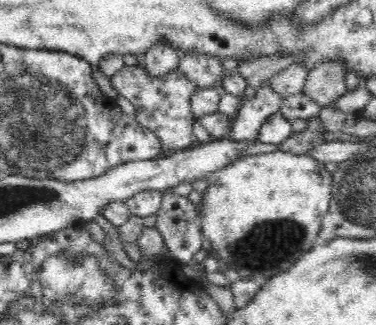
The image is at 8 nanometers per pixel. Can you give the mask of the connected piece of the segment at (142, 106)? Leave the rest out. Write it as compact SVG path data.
M139 57L137 65L132 68L125 67L116 73L111 78L111 84L118 95L132 102L138 123L151 129L162 140L164 154L186 150L197 144L193 132L196 117L191 110L191 97L197 87L186 80L180 70L176 69L167 77L154 79L144 70L144 61Z

